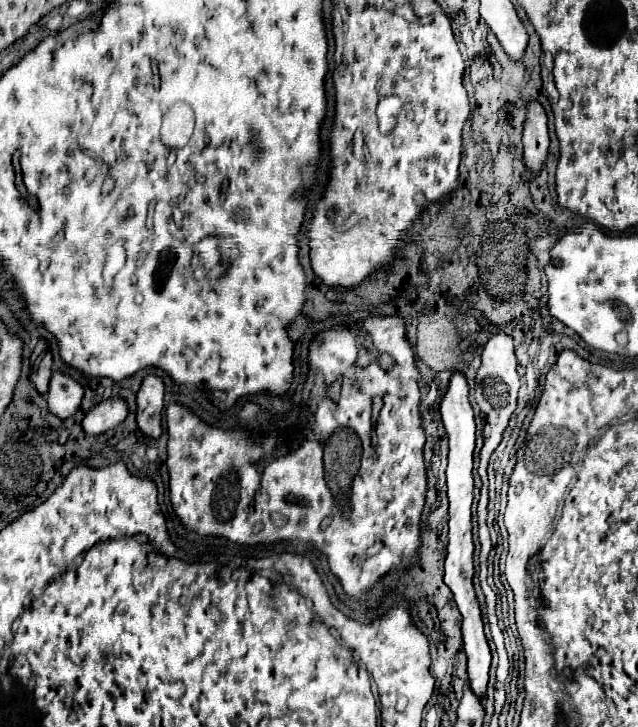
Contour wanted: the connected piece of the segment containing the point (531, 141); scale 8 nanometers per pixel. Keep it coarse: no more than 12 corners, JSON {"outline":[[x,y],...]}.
{"outline":[[528,102],[522,144],[528,170],[544,166],[550,146],[546,110]]}

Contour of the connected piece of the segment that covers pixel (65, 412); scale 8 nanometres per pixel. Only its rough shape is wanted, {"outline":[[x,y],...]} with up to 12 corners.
{"outline":[[54,372],[48,408],[62,420],[78,410],[84,386]]}

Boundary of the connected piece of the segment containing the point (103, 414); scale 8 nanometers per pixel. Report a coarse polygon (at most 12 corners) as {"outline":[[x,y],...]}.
{"outline":[[114,396],[92,406],[82,420],[86,434],[102,434],[128,416]]}

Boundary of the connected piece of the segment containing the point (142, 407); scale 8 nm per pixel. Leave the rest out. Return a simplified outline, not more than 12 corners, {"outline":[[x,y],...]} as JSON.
{"outline":[[146,376],[136,420],[144,434],[162,434],[164,382]]}

